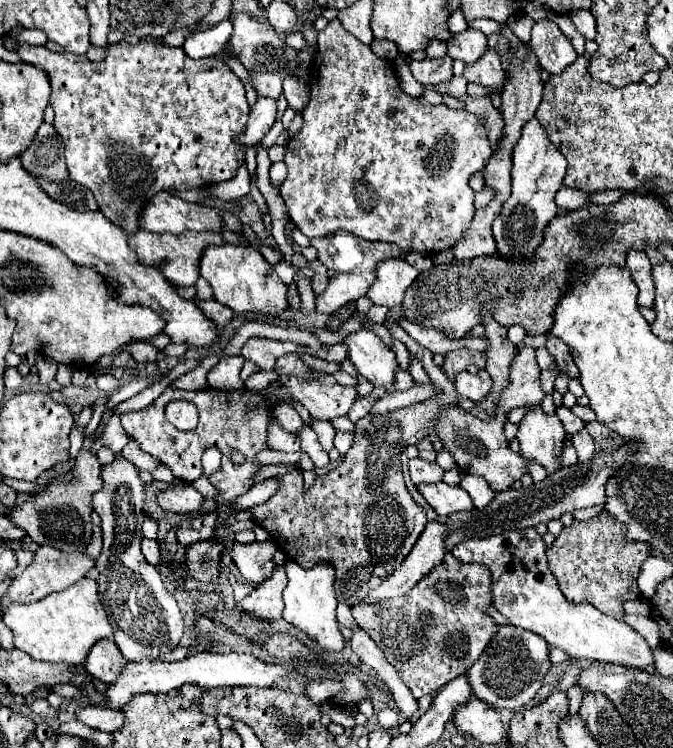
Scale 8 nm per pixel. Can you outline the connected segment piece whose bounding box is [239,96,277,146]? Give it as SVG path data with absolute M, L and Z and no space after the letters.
M259 96L255 106L251 108L249 124L247 124L245 132L239 136L239 142L243 146L259 144L261 138L271 130L273 122L275 122L275 116L277 116L277 100Z

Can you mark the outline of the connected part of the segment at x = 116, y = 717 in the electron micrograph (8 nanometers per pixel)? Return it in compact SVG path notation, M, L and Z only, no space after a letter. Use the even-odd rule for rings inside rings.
M81 706L75 710L75 718L91 728L97 728L101 732L117 732L123 726L123 714L119 710L111 708L99 708L99 706Z

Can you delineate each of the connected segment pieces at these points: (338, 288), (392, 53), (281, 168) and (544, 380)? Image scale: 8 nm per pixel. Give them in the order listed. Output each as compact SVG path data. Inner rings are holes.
M375 272L363 274L335 274L329 280L327 290L317 296L317 312L319 314L333 314L339 306L347 302L355 302L357 298L365 296L373 282L377 280Z
M377 39L373 40L373 52L376 56L388 61L394 60L399 53L397 46L393 42Z
M279 162L279 164L271 164L271 184L273 186L281 186L283 180L287 176L287 166L285 162Z
M543 370L541 372L541 386L545 392L553 392L553 384L559 376L559 370Z

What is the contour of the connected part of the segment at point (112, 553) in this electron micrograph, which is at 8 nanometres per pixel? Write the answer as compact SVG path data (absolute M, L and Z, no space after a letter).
M115 458L111 464L101 466L101 480L103 486L93 494L93 508L101 516L103 524L103 550L97 558L99 568L99 600L113 624L113 640L119 646L119 650L125 654L129 662L141 662L143 658L155 660L163 654L169 654L173 648L177 648L181 634L183 634L183 616L179 612L179 606L175 598L165 590L161 576L157 570L145 560L141 552L141 524L143 524L143 504L145 504L145 482L141 480L135 464L131 464L125 458Z

